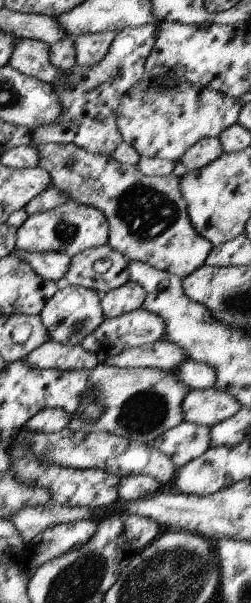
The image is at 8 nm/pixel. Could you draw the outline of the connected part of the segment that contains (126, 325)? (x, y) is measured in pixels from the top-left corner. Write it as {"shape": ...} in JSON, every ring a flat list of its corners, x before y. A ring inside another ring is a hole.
{"shape":[[140,308,116,318,105,318,94,334,84,338,81,347,99,355,98,361,103,363,108,356,120,354,126,348,152,344,162,334,165,334,164,320]]}

